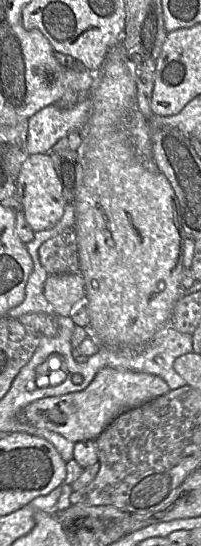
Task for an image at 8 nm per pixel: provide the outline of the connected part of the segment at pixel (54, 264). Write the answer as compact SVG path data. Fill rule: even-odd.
M75 227L64 229L38 249L39 261L48 275L78 272L78 246Z

